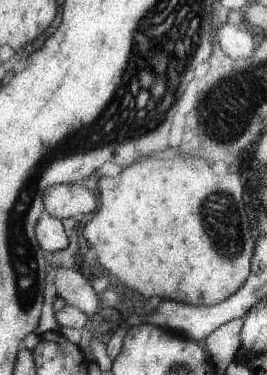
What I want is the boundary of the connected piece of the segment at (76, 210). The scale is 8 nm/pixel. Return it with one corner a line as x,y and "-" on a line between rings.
78,182
54,184
47,186
42,195
45,211
55,219
74,219
91,213
98,206
98,197
91,193
91,187
82,186

